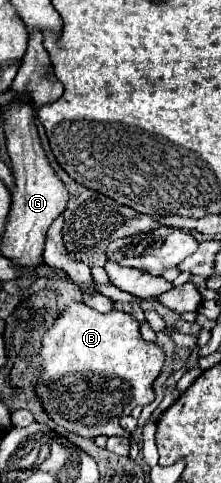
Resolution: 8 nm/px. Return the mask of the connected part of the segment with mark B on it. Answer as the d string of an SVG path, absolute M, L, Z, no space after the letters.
M70 302L58 314L56 322L42 336L40 356L42 364L34 380L34 396L42 402L42 408L50 420L82 438L126 436L126 432L120 428L120 418L130 416L132 408L146 406L154 400L152 384L164 366L164 352L156 344L142 340L136 318L120 310L102 314L84 302Z

